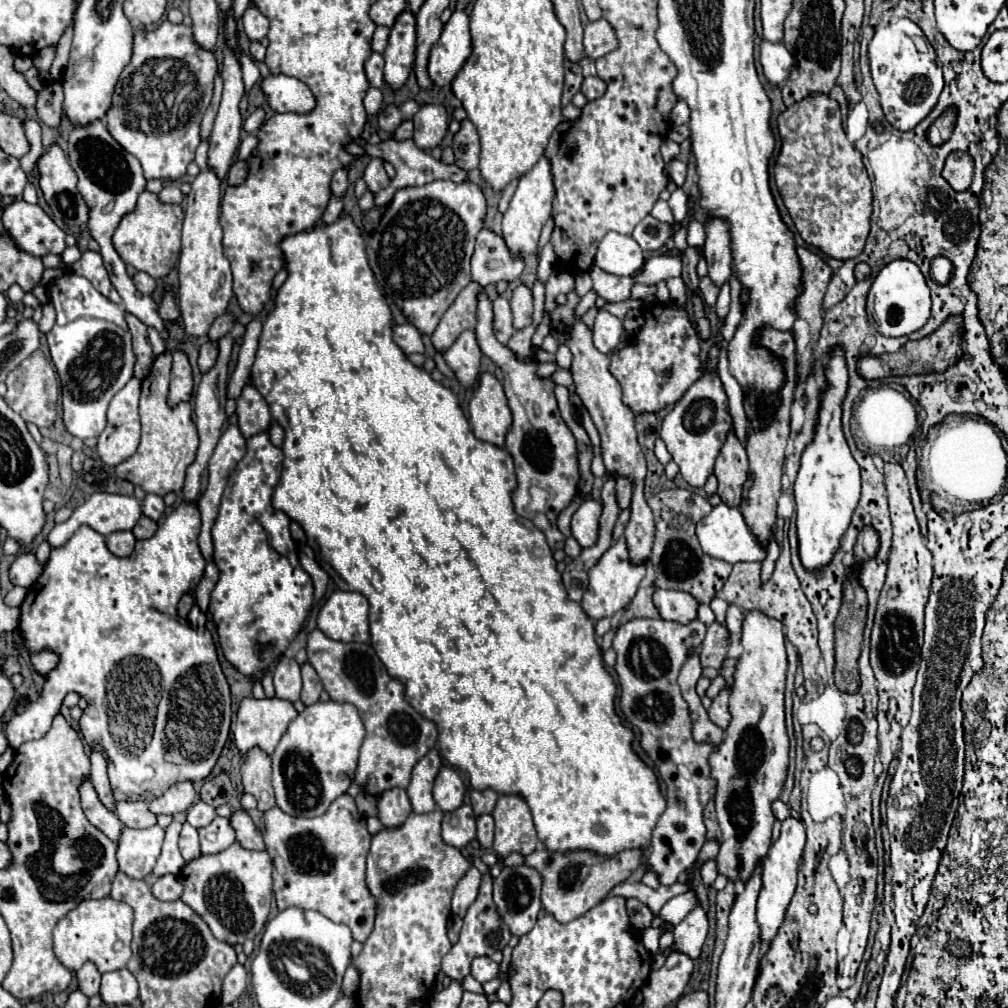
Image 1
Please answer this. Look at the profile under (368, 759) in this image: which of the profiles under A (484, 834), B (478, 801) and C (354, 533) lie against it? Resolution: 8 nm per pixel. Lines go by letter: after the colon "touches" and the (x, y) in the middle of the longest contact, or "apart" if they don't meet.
A: apart
B: apart
C: touches (404, 692)

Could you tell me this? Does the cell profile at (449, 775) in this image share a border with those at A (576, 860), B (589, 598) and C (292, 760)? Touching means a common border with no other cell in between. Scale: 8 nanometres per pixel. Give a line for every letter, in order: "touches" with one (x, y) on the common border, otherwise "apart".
A: apart
B: apart
C: apart

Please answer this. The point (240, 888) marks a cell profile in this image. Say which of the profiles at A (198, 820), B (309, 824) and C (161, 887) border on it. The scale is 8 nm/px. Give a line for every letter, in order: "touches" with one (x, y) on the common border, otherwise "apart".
A: apart
B: touches (271, 874)
C: touches (180, 886)

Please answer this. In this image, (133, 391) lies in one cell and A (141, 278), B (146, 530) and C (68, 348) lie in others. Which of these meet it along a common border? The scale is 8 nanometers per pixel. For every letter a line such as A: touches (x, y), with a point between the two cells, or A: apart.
A: apart
B: apart
C: touches (108, 405)

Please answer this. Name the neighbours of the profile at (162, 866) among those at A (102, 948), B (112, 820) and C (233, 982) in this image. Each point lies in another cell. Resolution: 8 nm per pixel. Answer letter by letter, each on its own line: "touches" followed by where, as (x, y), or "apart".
A: apart
B: apart
C: apart

